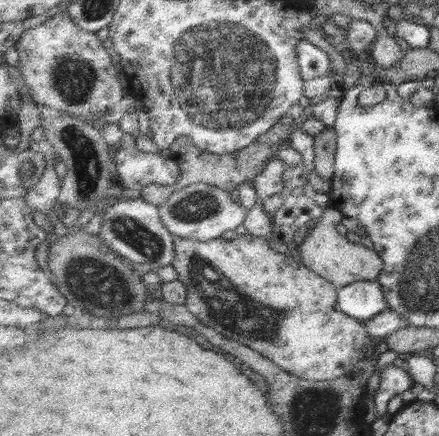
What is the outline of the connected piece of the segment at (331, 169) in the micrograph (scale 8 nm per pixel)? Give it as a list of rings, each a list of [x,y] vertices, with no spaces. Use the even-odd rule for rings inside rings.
[[[325,127],[313,137],[313,165],[317,175],[330,181],[336,171],[337,131],[333,127]]]

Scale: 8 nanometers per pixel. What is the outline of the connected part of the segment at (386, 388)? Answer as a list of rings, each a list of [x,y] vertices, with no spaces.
[[[393,364],[387,365],[379,375],[379,389],[377,390],[374,401],[378,410],[378,418],[381,418],[389,415],[387,413],[387,406],[389,406],[389,400],[391,398],[401,396],[409,388],[412,389],[411,380],[413,378],[408,371]]]

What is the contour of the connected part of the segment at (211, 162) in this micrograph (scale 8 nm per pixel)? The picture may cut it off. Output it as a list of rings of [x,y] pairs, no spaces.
[[[286,114],[275,126],[272,126],[265,134],[262,135],[253,145],[236,151],[235,153],[226,153],[223,155],[214,153],[205,153],[195,146],[191,139],[180,137],[176,143],[171,146],[171,158],[175,158],[182,167],[182,177],[180,178],[178,188],[185,188],[190,184],[199,182],[208,182],[210,185],[217,185],[221,188],[233,192],[242,182],[251,182],[253,184],[254,176],[261,174],[269,158],[279,150],[281,145],[291,147],[291,134],[293,134],[293,124],[295,120]]]

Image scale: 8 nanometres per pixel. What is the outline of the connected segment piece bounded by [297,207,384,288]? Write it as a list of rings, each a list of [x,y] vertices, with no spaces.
[[[327,207],[320,220],[306,231],[304,241],[298,246],[300,260],[337,288],[359,281],[377,282],[384,267],[382,255],[369,243],[354,244],[349,242],[345,235],[339,234],[337,224],[342,222],[344,217],[342,211]]]

